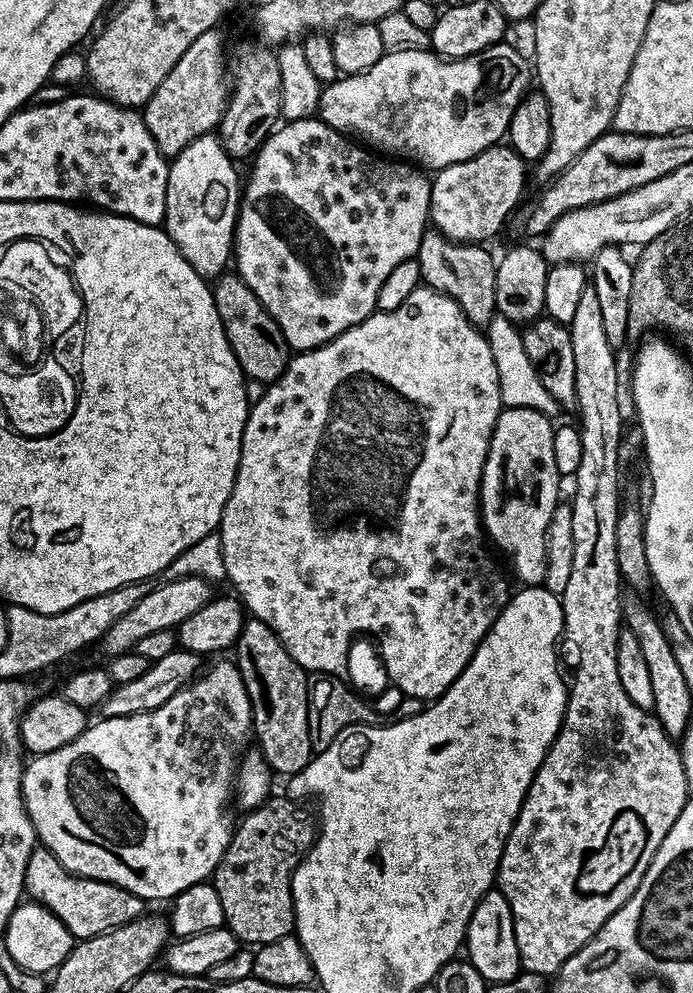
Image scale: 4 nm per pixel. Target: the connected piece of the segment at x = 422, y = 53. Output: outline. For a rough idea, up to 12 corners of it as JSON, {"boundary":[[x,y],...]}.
{"boundary":[[508,42],[388,50],[318,116],[439,170],[505,139],[533,76]]}

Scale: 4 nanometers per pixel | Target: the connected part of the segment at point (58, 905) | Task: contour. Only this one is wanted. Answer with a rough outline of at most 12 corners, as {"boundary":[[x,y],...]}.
{"boundary":[[33,848],[24,891],[77,941],[146,912],[117,884]]}

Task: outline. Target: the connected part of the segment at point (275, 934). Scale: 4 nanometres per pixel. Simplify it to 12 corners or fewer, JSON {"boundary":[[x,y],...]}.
{"boundary":[[292,800],[247,813],[216,867],[244,946],[296,923],[292,874],[314,843]]}

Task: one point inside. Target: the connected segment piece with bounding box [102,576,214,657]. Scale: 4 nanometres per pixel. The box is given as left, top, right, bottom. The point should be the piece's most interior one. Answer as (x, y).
(167, 606)

